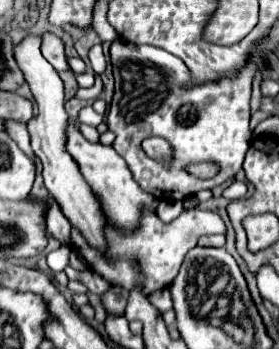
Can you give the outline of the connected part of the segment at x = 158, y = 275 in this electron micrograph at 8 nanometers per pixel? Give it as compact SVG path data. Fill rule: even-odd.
M191 209L191 211L183 211L177 219L173 219L171 223L163 223L155 213L145 211L145 217L141 219L141 227L139 231L135 231L131 237L123 237L121 233L117 233L115 229L109 229L109 225L105 227L105 235L107 235L107 243L109 243L109 255L113 259L113 263L107 263L101 259L101 255L97 251L93 251L85 239L79 235L79 231L71 231L71 239L73 239L73 247L87 259L89 267L93 271L97 271L99 275L103 275L105 281L109 283L117 283L125 289L131 289L135 283L129 283L129 261L135 259L139 261L141 273L143 273L143 285L145 285L145 293L151 295L157 289L169 287L173 283L173 279L177 277L177 271L183 263L185 253L197 245L197 239L201 235L213 235L213 233L221 233L225 235L225 223L223 219L213 213L213 211L203 211L203 209Z

